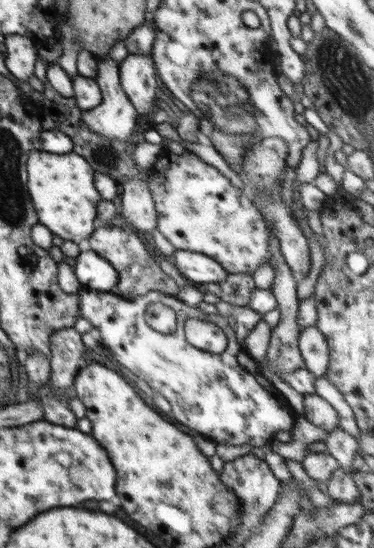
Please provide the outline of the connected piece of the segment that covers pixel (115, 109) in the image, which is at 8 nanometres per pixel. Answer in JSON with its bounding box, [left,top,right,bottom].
[79,54,139,143]

